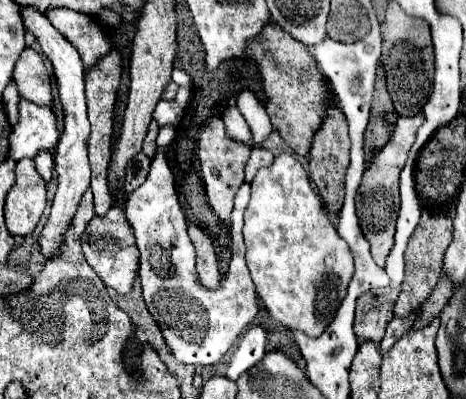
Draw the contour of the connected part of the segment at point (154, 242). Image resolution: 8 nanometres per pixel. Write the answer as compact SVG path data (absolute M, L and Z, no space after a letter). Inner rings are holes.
M162 126L156 138L156 154L148 178L138 186L126 200L126 218L134 230L136 246L140 250L140 270L144 302L158 322L166 344L170 346L176 360L182 364L202 364L212 366L222 360L234 340L248 328L248 324L258 314L258 296L254 282L244 260L244 210L250 200L250 184L242 184L234 210L230 216L230 238L238 240L232 244L232 262L224 284L218 290L206 290L194 270L194 246L188 238L186 216L180 208L178 193L175 188L174 174L168 166L166 150L176 137L174 126Z

